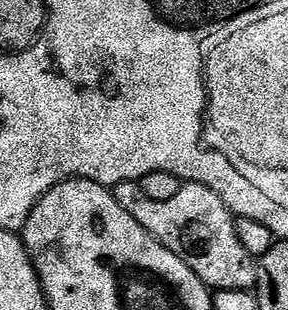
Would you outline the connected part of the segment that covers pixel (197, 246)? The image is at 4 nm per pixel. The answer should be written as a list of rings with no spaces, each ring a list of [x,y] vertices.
[[[123,182],[114,187],[114,193],[118,204],[122,204],[122,208],[126,208],[126,212],[130,212],[130,216],[134,216],[134,220],[138,220],[138,224],[150,232],[150,236],[157,238],[170,252],[174,252],[174,256],[182,259],[205,286],[213,291],[252,290],[255,287],[257,259],[252,258],[246,248],[242,248],[236,218],[213,190],[197,182],[185,182],[170,200],[150,200],[150,196],[142,192],[139,182]]]

